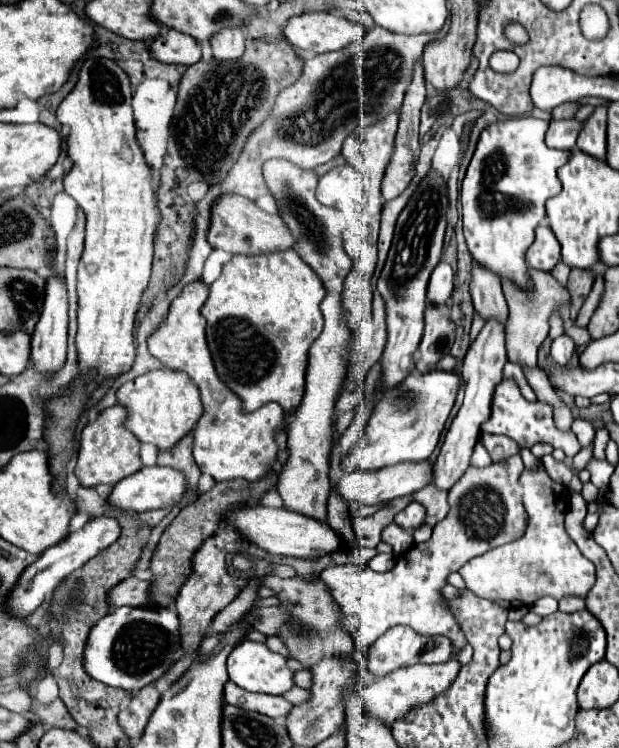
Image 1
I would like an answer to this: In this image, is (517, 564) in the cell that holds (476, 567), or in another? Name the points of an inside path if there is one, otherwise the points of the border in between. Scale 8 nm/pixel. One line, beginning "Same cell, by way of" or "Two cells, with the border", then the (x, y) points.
Same cell, by way of (496, 568)

